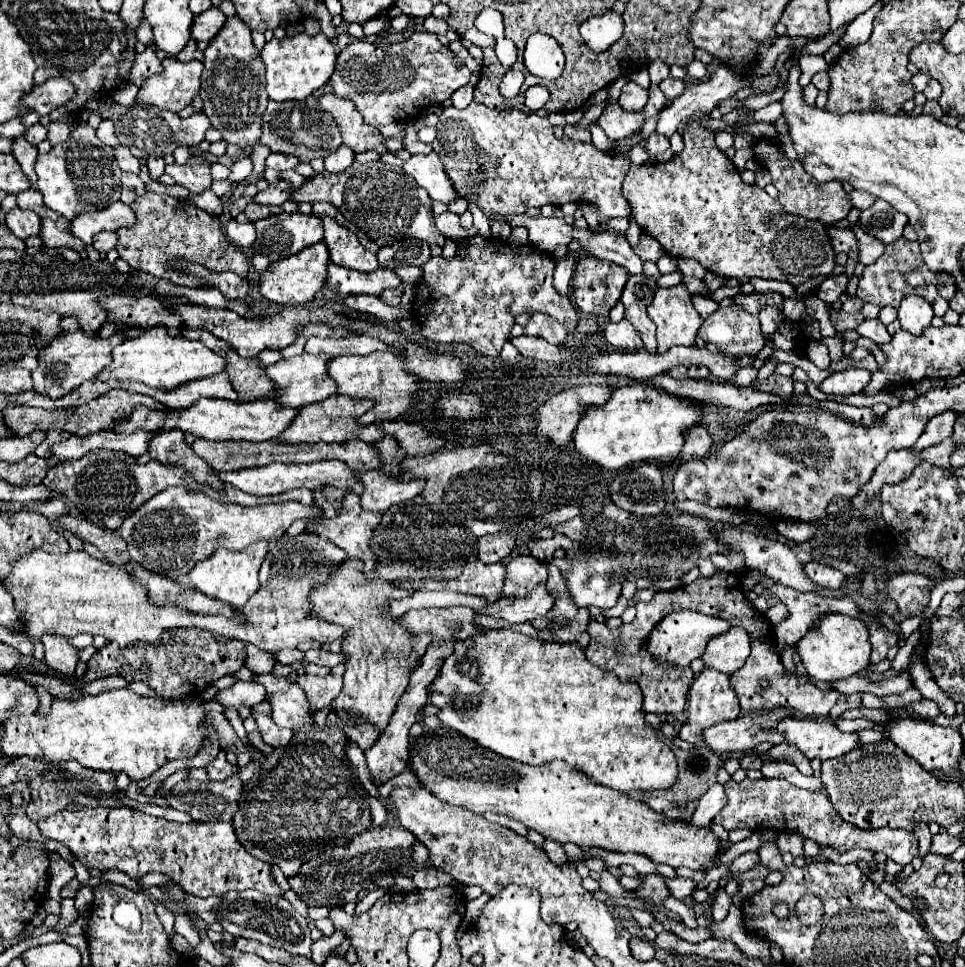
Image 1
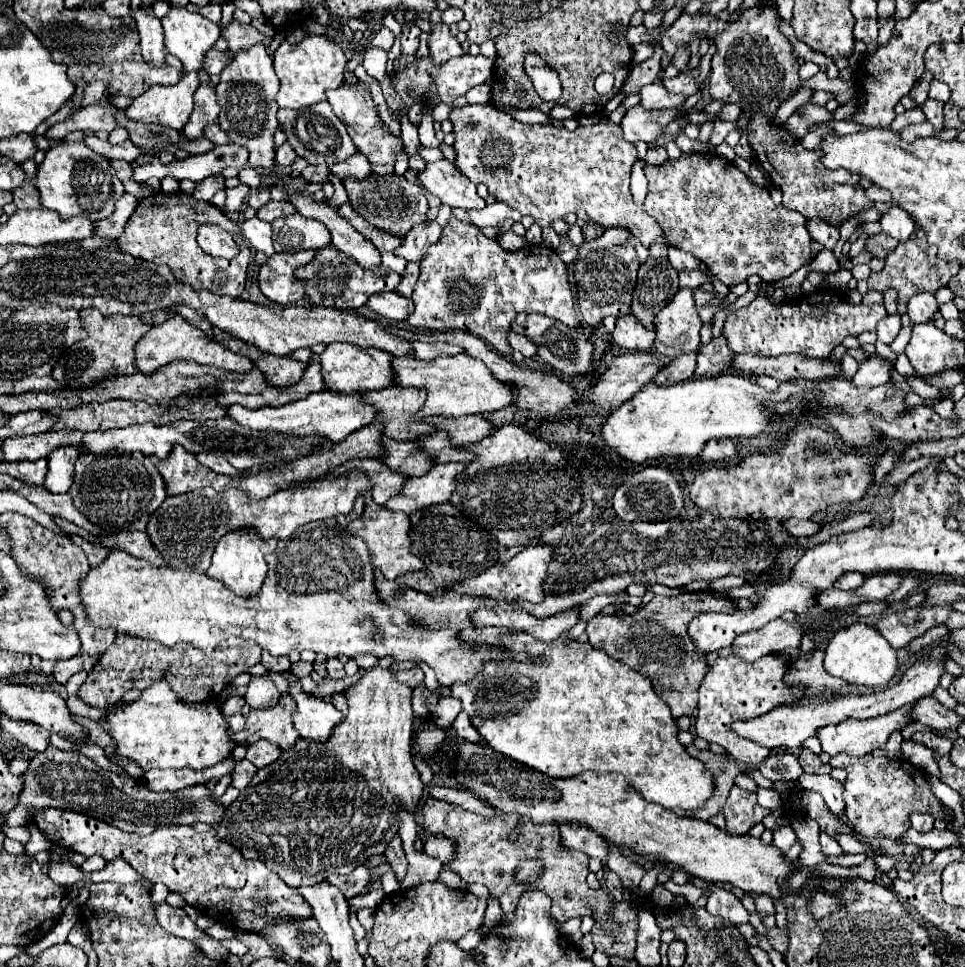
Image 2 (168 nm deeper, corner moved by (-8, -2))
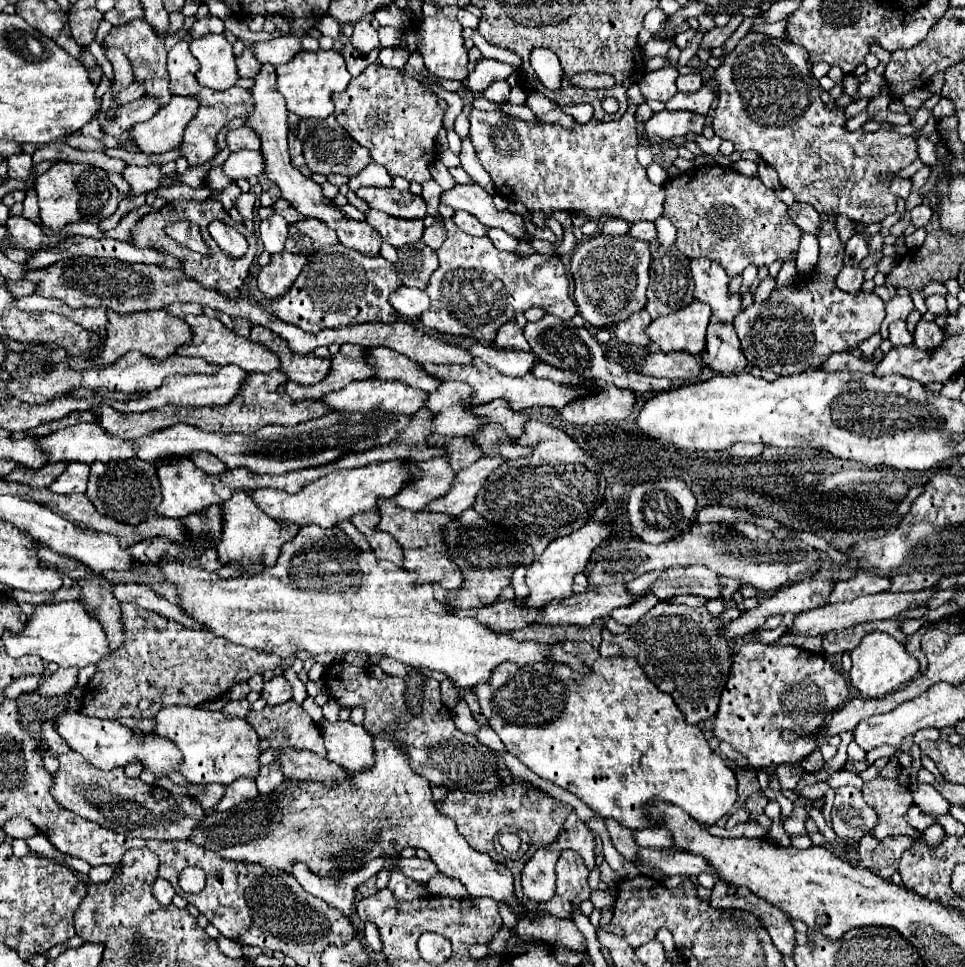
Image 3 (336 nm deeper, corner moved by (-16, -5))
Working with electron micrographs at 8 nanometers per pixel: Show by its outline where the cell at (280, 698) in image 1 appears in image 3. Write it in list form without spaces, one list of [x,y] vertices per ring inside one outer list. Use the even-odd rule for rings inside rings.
[[[322,718],[320,734],[326,746],[326,758],[344,766],[350,772],[372,764],[372,736],[362,724],[352,720],[328,722]]]

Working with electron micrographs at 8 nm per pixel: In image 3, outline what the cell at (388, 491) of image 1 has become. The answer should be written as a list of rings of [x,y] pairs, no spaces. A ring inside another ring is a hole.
[[[480,458],[474,464],[470,464],[468,468],[460,470],[456,474],[456,480],[452,482],[448,496],[440,496],[440,500],[432,500],[432,504],[428,504],[428,512],[444,512],[450,516],[458,516],[462,510],[470,508],[474,502],[474,496],[480,492],[484,478],[496,470],[504,460],[502,458]]]

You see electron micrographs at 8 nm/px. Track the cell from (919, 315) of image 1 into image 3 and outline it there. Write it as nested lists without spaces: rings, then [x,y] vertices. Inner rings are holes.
[[[940,294],[926,298],[926,308],[930,314],[946,314],[946,298]]]

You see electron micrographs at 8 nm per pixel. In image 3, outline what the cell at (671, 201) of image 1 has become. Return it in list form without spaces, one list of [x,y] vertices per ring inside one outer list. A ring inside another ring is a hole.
[[[702,166],[664,182],[664,214],[678,230],[676,248],[686,258],[710,258],[722,264],[730,278],[746,266],[770,266],[774,260],[788,262],[800,246],[802,232],[792,224],[788,206],[776,198],[758,178],[738,174],[734,168]]]

